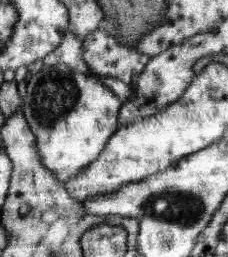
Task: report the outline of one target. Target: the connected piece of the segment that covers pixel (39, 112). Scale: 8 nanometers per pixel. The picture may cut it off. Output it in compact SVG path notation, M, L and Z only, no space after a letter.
M44 64L36 75L28 76L26 85L23 111L36 135L41 159L45 167L65 184L100 157L120 126L120 111L124 103L95 75L78 72L66 64Z

